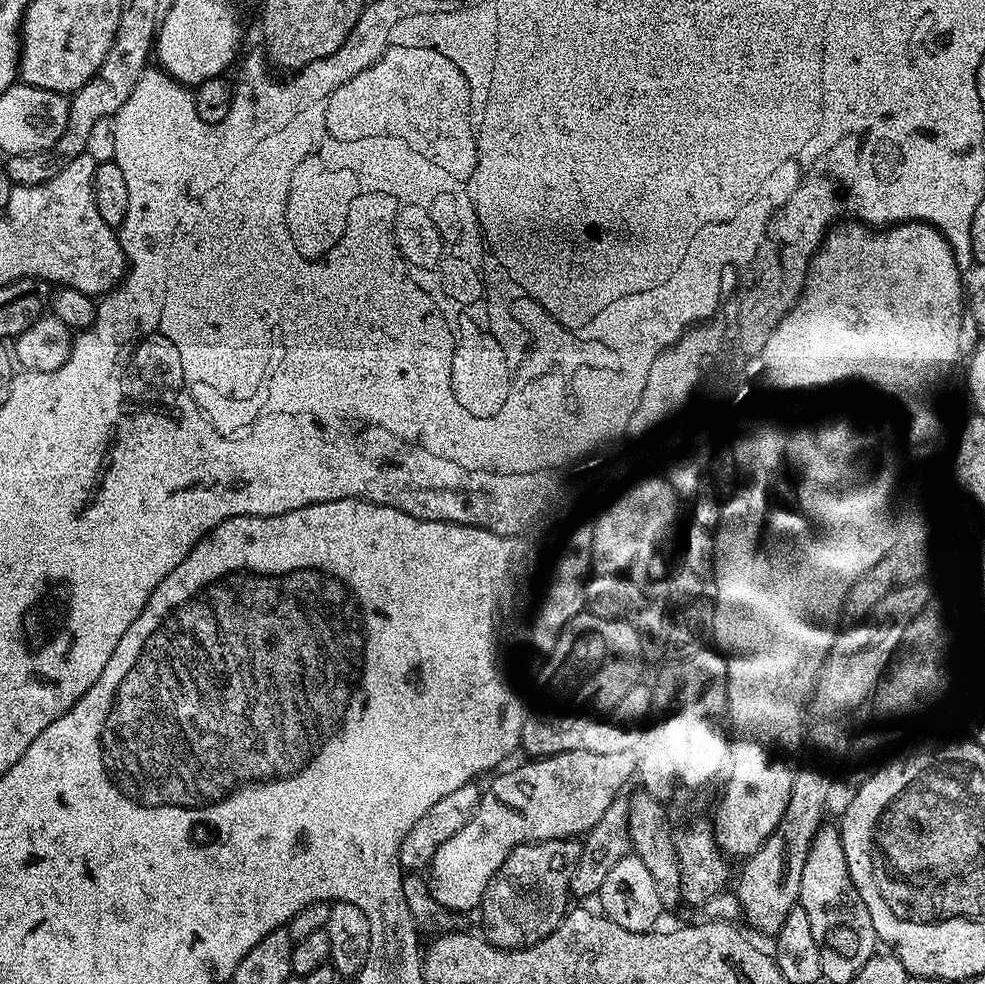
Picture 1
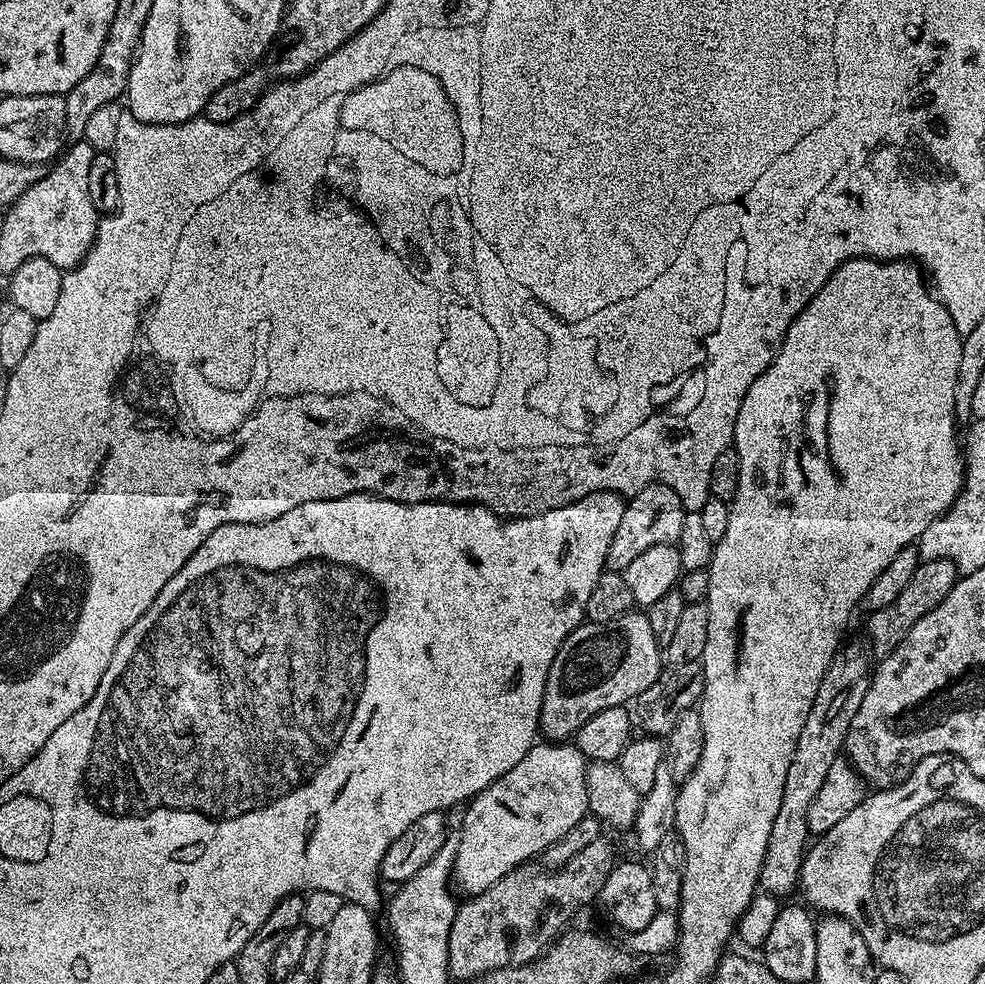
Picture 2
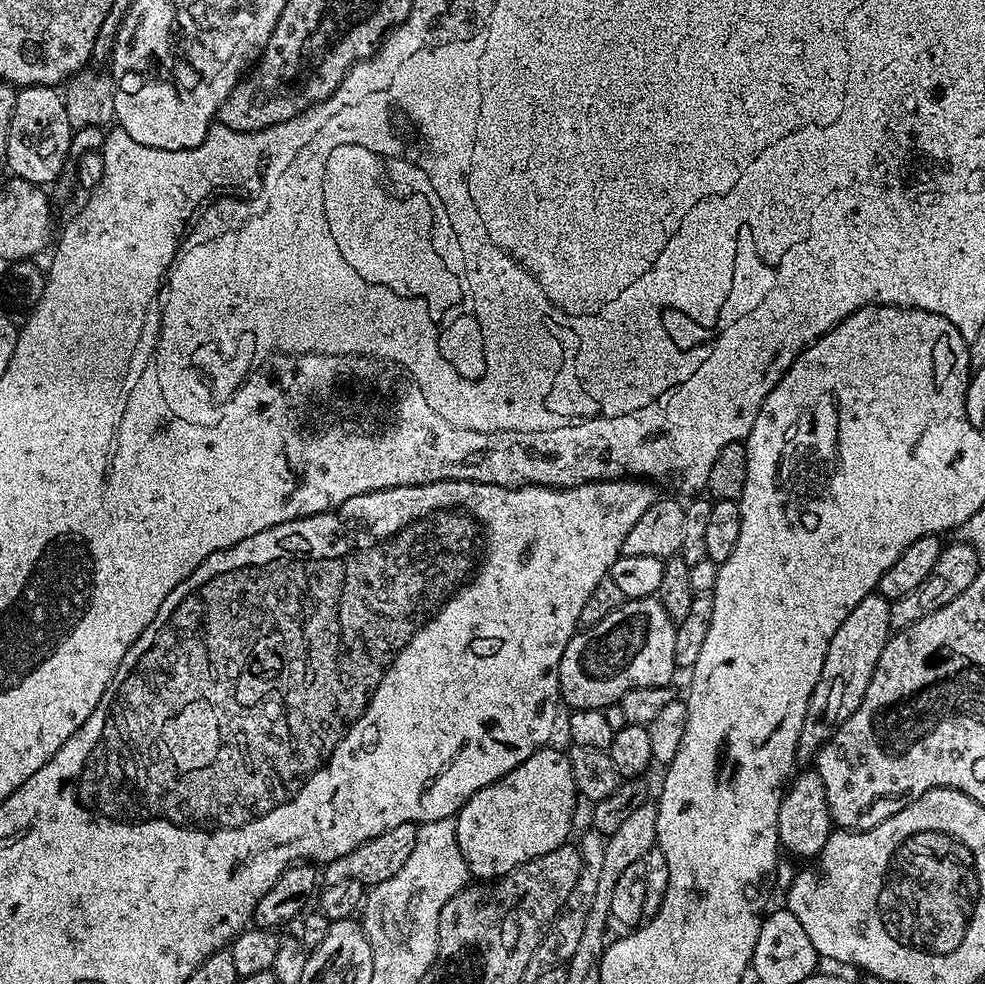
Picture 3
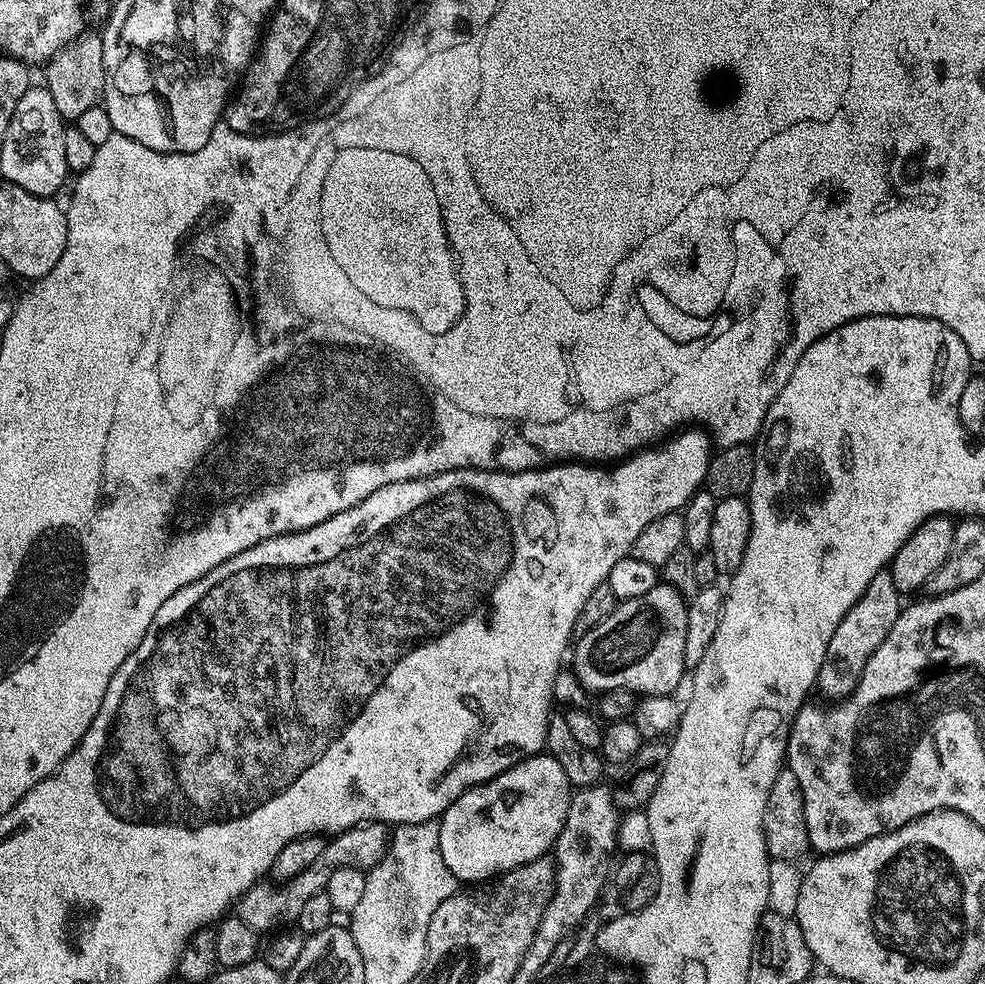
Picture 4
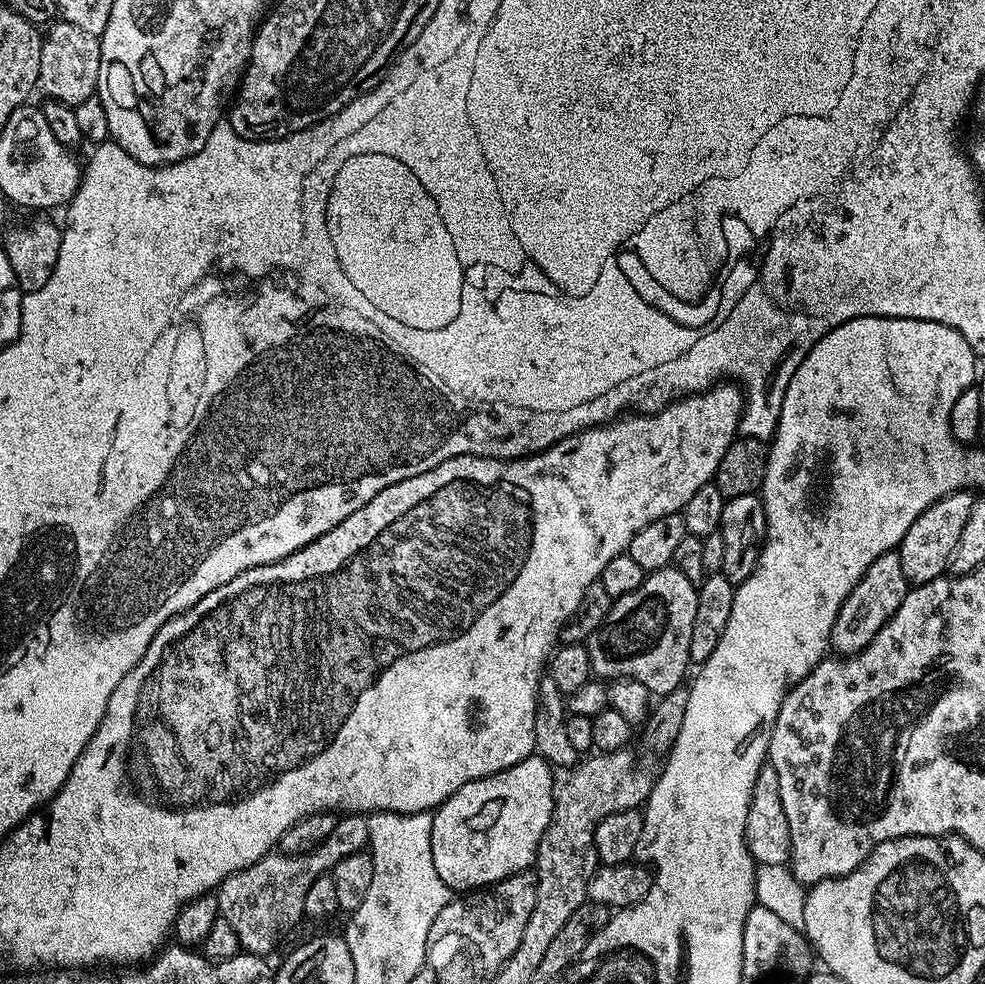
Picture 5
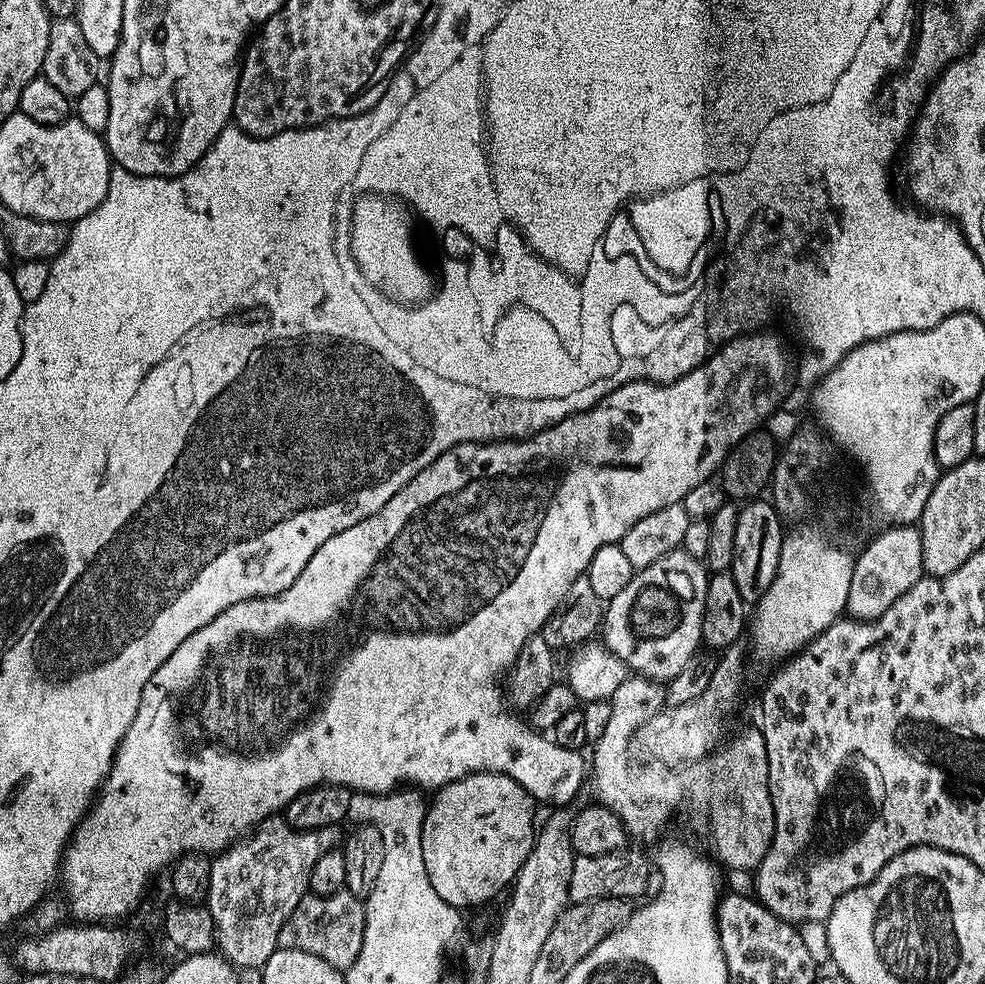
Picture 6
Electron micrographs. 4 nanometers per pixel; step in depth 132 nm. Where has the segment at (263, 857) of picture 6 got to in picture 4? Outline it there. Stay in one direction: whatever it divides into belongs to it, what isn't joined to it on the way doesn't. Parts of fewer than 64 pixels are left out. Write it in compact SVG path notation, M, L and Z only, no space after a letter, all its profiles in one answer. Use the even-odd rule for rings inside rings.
M375 822L371 824L355 824L353 828L347 828L345 832L337 832L325 843L322 854L306 866L300 874L290 878L287 882L257 882L251 888L247 888L235 905L234 912L246 922L257 934L264 934L271 928L283 929L291 925L302 911L302 905L310 899L310 894L318 894L324 890L330 874L335 868L342 866L354 866L355 868L370 869L384 857L388 851L390 832L383 824Z

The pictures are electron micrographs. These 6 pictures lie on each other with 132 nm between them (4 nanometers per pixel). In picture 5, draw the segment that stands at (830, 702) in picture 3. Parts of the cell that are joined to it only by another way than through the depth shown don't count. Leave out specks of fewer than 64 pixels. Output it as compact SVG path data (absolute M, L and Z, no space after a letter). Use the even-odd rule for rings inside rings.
M899 551L884 552L878 558L874 558L874 562L870 562L870 566L854 586L854 590L850 590L846 602L842 602L838 618L834 618L831 651L847 658L858 655L862 649L870 646L878 630L882 630L882 626L886 626L886 622L895 614L898 606L902 606L909 587L906 574L902 574Z

